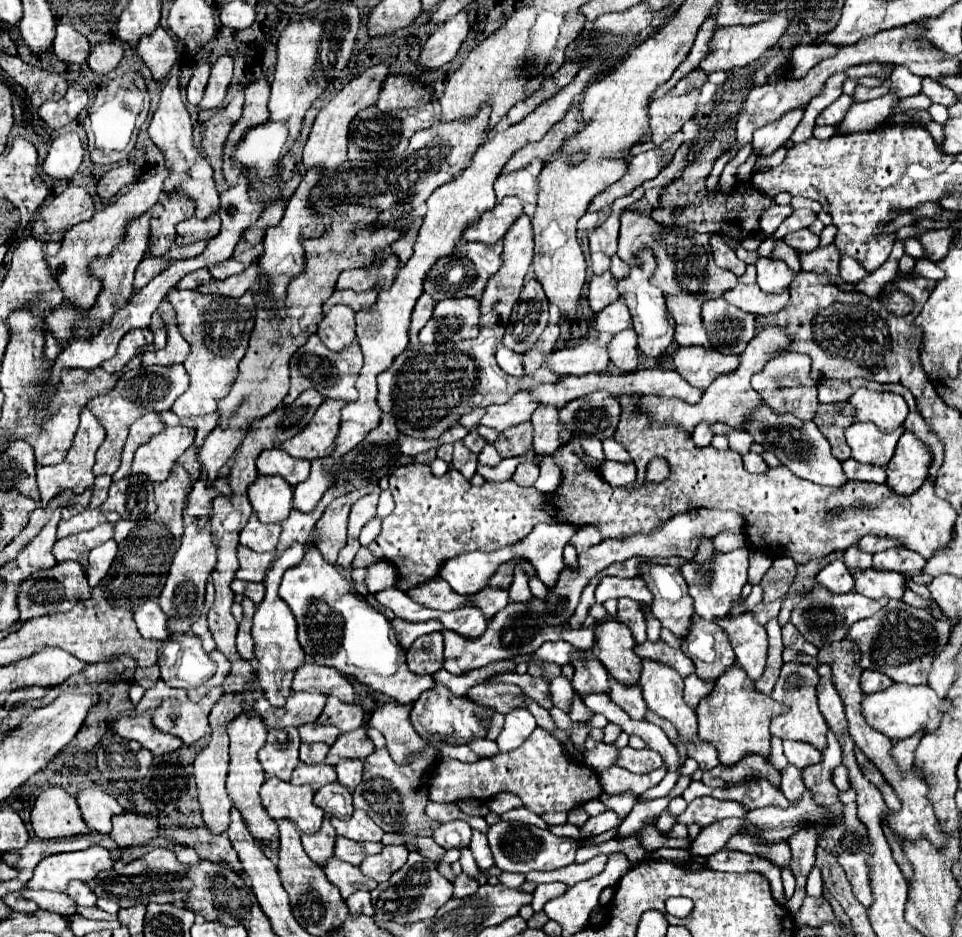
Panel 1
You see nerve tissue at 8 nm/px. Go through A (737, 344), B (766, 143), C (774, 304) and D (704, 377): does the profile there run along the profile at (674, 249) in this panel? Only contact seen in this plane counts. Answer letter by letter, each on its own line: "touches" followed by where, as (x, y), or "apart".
A: touches (703, 321)
B: apart
C: touches (728, 288)
D: touches (696, 345)

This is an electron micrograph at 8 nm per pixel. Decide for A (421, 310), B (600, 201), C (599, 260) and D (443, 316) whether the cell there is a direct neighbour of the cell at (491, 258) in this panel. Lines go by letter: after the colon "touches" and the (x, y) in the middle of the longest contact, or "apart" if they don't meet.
A: touches (431, 295)
B: apart
C: apart
D: touches (459, 296)

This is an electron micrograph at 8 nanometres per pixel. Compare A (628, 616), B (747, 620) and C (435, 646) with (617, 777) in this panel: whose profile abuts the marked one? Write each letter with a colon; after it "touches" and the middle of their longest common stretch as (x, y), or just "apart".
A: apart
B: apart
C: apart

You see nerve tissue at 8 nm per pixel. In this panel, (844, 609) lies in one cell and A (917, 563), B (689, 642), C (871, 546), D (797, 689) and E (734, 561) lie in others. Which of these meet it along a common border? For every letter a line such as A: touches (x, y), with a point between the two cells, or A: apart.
A: apart
B: apart
C: apart
D: apart
E: apart

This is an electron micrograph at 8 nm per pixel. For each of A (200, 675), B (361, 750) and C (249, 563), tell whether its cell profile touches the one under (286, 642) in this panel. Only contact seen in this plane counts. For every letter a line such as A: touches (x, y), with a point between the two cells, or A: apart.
A: apart
B: apart
C: touches (267, 567)

